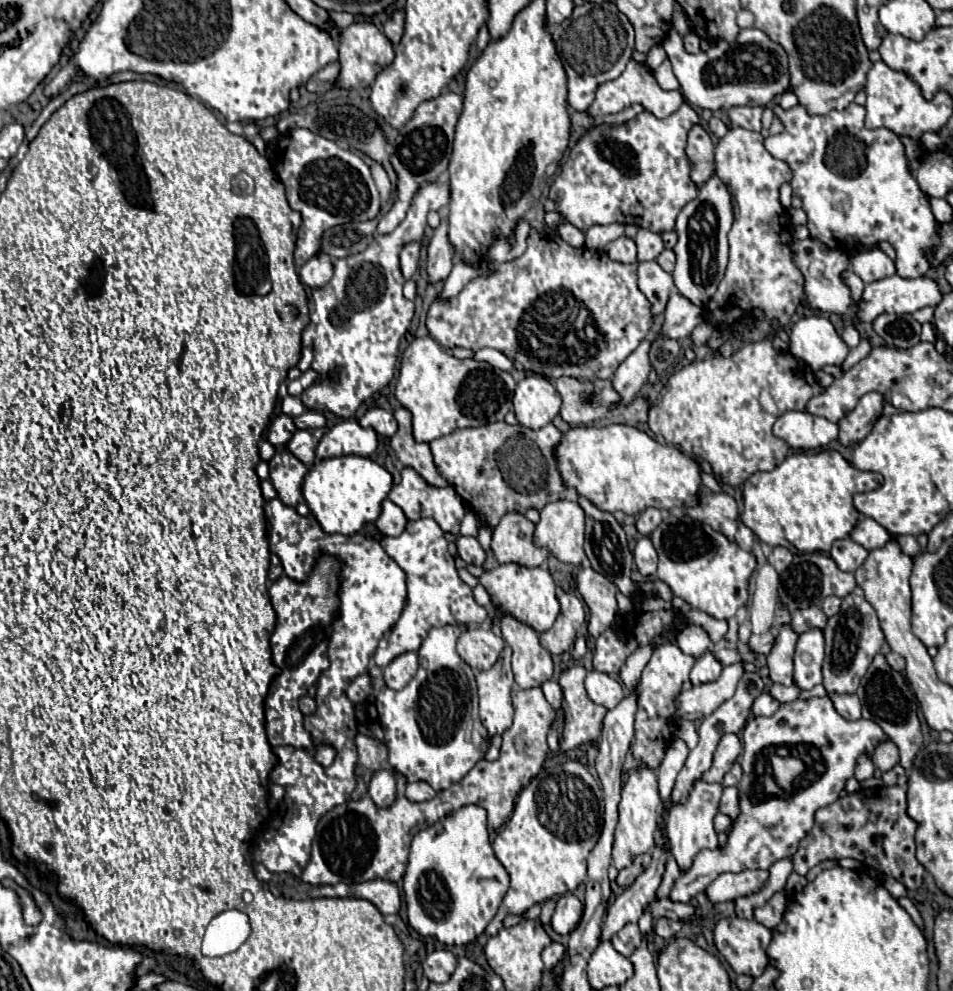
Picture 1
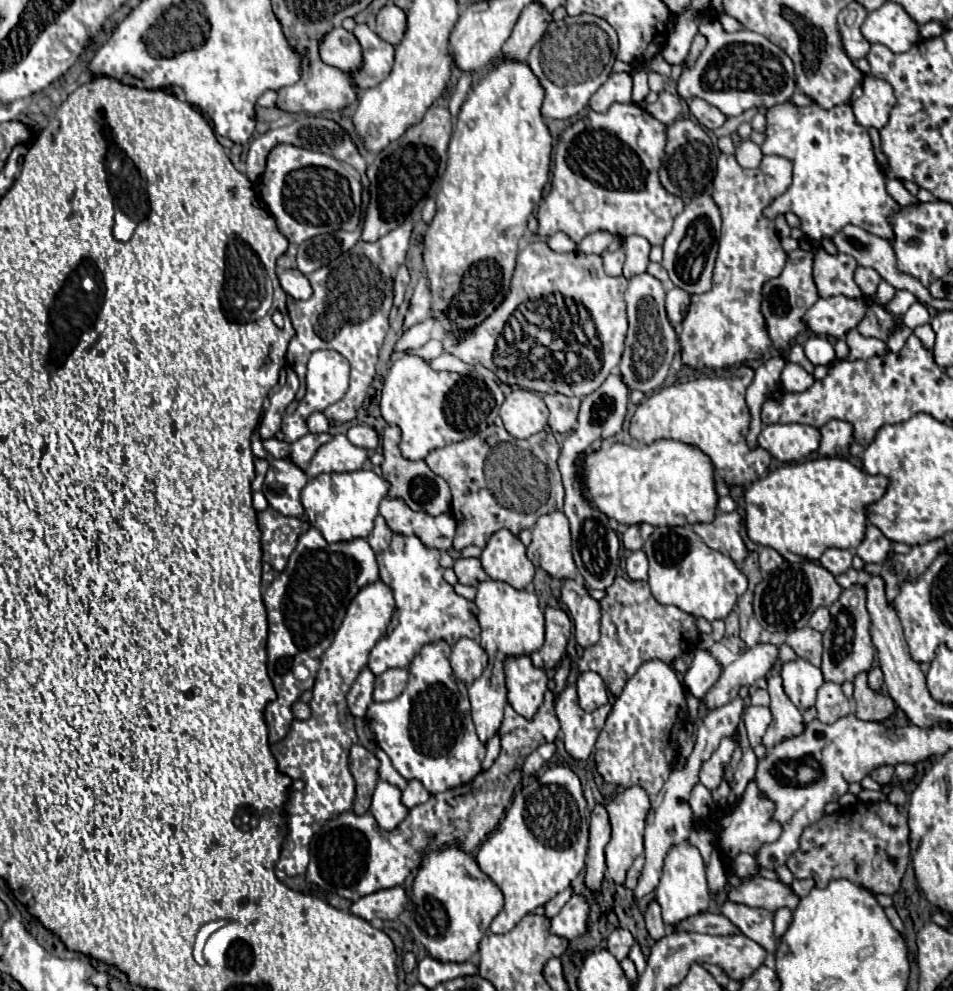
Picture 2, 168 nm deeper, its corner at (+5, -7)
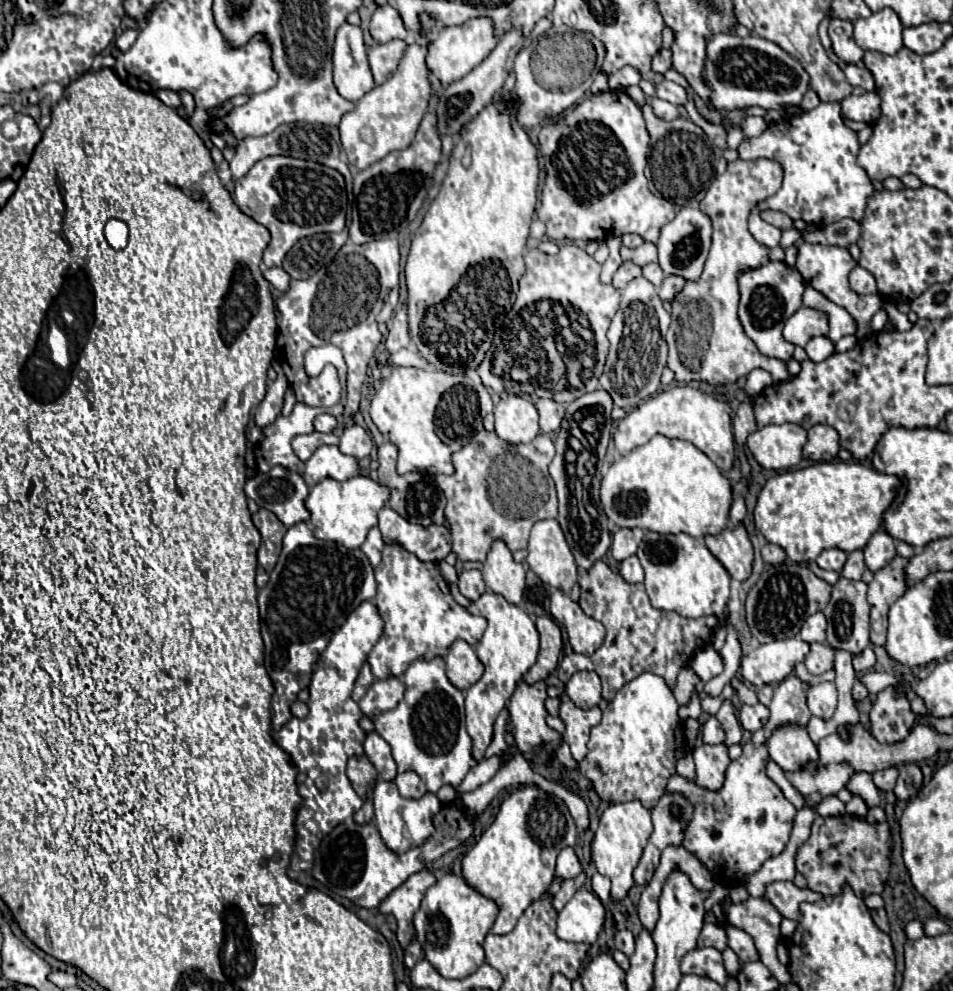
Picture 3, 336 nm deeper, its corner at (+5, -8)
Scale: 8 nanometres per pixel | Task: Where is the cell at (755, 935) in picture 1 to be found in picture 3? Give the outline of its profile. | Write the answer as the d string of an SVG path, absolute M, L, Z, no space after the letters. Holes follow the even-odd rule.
M706 923L698 939L698 947L714 947L714 949L726 949L726 931L718 923Z

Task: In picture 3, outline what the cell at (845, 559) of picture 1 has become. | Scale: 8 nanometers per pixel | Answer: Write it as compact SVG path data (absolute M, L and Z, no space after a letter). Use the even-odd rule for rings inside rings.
M826 549L818 555L816 563L822 567L822 569L832 569L836 573L842 571L844 563L846 563L846 553L840 551L840 549Z

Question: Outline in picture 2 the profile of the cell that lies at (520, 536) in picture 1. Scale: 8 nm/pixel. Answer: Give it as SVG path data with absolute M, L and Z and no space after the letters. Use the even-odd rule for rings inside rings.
M498 530L490 536L480 556L484 572L494 578L508 582L514 588L528 588L534 578L534 564L526 556L526 546L510 530Z

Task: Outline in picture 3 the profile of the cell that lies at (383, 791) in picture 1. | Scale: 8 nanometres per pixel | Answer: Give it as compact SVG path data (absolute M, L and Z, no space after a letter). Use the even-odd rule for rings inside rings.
M382 779L374 787L372 801L374 801L374 825L378 827L386 847L394 853L406 853L406 849L424 845L428 837L434 833L434 823L432 823L434 813L442 809L442 803L434 793L426 793L420 799L404 799L398 793L398 787L394 783L382 781Z

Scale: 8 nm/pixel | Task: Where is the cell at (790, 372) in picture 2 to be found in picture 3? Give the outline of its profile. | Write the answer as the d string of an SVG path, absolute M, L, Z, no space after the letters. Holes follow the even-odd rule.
M770 159L756 161L734 161L726 173L718 175L704 199L700 201L702 213L712 221L712 247L706 259L702 277L698 281L686 281L684 289L674 297L672 323L666 333L670 349L668 367L674 371L678 383L706 381L710 385L730 385L752 369L766 369L776 383L790 379L786 367L778 359L764 357L754 341L746 337L738 321L738 273L744 269L756 269L768 263L768 247L758 243L748 231L750 209L764 197L774 195L782 185L782 167ZM712 321L712 323L710 323Z

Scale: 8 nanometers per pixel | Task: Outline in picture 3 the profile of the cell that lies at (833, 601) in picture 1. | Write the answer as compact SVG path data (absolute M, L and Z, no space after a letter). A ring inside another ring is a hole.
M816 613L808 617L800 629L800 635L806 643L822 643L826 645L826 617L824 613Z

